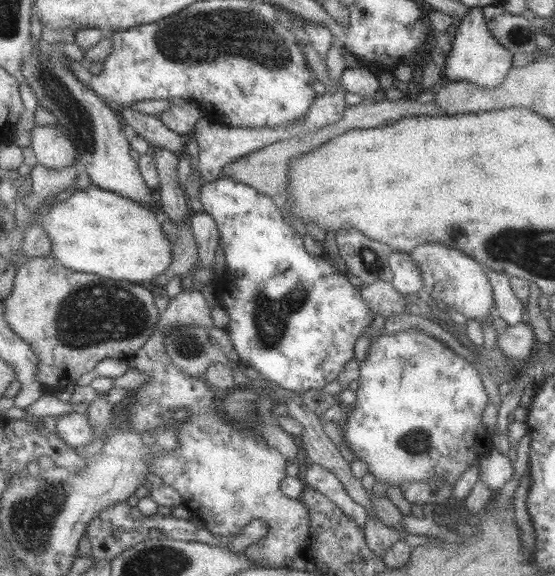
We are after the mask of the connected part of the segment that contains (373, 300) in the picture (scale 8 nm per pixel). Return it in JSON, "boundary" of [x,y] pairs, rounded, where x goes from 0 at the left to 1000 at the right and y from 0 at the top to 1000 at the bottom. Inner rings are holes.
{"boundary":[[[676,488],[670,493],[654,495],[647,500],[647,512],[650,512],[650,519],[663,530],[674,549],[690,547],[694,554],[712,545],[730,543],[730,533],[737,531],[733,524],[723,519],[723,510],[708,502],[706,490]]]}

